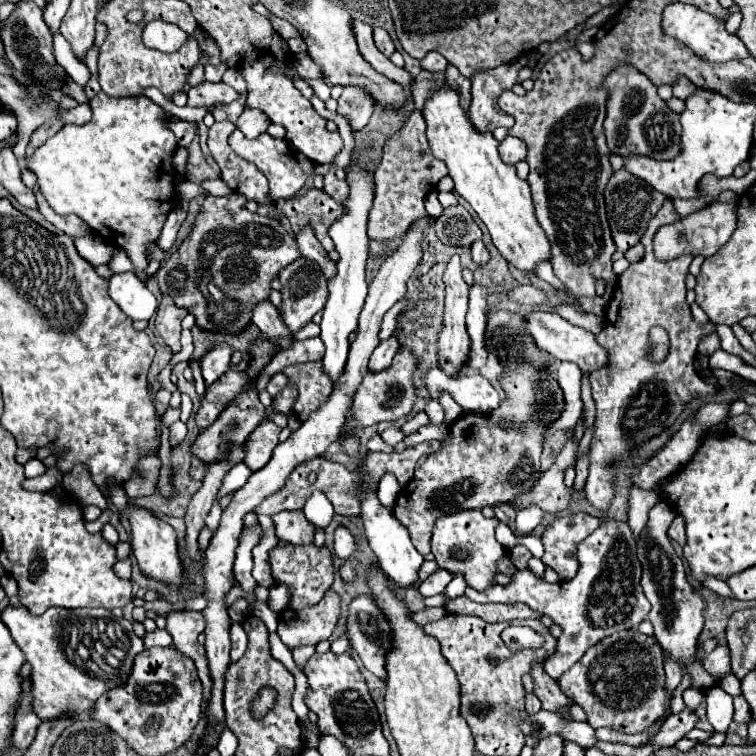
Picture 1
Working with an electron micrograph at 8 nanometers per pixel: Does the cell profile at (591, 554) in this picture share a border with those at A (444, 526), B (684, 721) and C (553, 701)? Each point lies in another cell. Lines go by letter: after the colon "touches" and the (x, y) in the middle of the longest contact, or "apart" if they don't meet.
A: touches (480, 590)
B: apart
C: touches (547, 672)

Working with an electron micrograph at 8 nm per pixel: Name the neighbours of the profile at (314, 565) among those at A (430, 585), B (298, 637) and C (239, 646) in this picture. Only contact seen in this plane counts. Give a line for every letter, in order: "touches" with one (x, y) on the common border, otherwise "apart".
A: apart
B: touches (312, 605)
C: apart

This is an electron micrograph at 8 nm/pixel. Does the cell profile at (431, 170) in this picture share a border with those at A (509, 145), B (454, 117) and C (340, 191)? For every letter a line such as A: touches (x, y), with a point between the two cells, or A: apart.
A: apart
B: touches (429, 146)
C: apart

